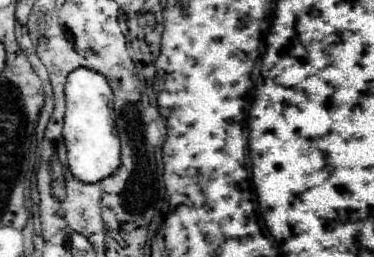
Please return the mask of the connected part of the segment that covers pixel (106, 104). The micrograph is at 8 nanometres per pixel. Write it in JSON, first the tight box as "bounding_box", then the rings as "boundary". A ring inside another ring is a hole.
{"bounding_box":[64,68,120,184],"boundary":[[[78,68],[66,82],[66,116],[64,116],[64,142],[68,152],[68,168],[72,176],[84,184],[100,182],[114,176],[120,168],[120,138],[114,130],[112,90],[106,78],[94,70]]]}

